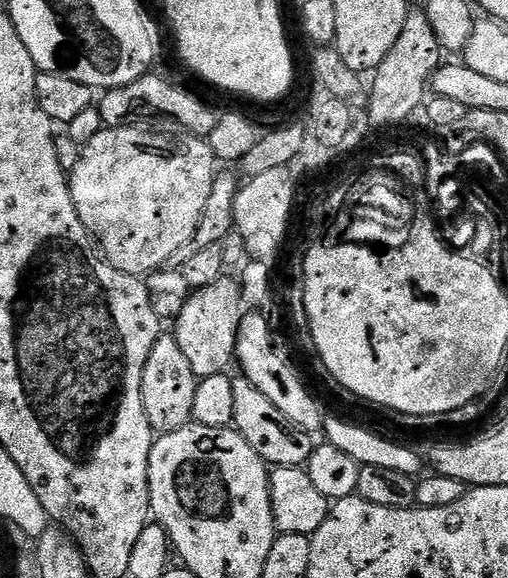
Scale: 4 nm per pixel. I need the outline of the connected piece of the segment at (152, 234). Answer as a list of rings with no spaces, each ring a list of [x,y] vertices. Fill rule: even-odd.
[[[115,126],[113,128],[103,128],[98,134],[92,136],[85,145],[81,147],[78,162],[69,171],[70,195],[76,204],[76,212],[84,224],[86,231],[100,247],[101,253],[107,262],[110,262],[120,272],[133,274],[135,276],[145,276],[154,270],[163,269],[169,263],[170,258],[180,248],[184,248],[196,236],[196,228],[204,216],[204,204],[208,200],[208,195],[212,193],[212,184],[216,173],[216,159],[209,141],[205,137],[195,136],[185,132],[174,134],[157,134],[154,128],[139,128],[137,126]]]

